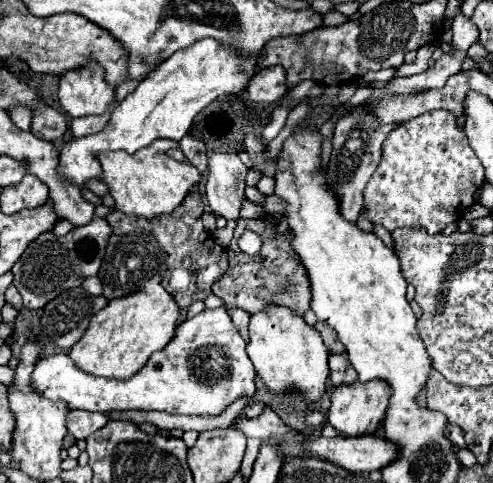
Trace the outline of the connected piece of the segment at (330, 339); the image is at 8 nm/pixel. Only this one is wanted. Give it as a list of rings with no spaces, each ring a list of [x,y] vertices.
[[[316,321],[314,327],[320,331],[320,335],[322,335],[322,339],[324,339],[324,345],[326,345],[330,351],[344,353],[344,345],[342,345],[342,341],[338,339],[336,331],[332,331],[332,327],[328,327],[328,323],[324,323],[324,321]]]

